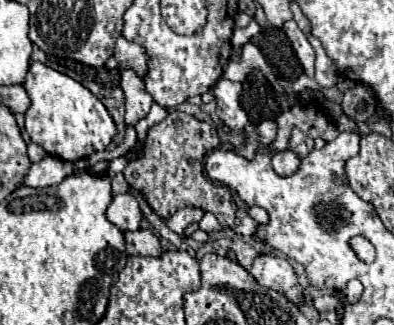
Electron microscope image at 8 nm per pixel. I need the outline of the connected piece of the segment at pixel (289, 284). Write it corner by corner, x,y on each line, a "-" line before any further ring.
260,255
252,263
250,275
254,275
254,279
258,283
262,283
264,287
270,287
274,291
282,291
282,295
286,295
296,305
304,301
304,295
298,287
298,281
296,281
296,273
290,267
290,263
282,257

